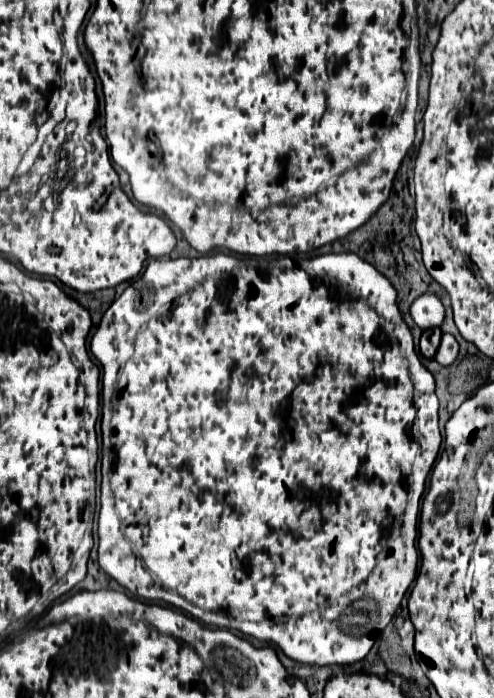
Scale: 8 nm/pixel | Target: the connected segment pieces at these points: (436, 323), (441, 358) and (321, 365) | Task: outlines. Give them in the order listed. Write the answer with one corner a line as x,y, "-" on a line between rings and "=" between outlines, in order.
424,293
420,295
412,307
410,307
412,319
420,329
430,329
430,327
440,327
446,319
446,311
444,305
440,303
440,299
432,293
=
444,335
434,359
436,359
440,365
452,365
452,363
456,361
456,357
458,357
458,349
460,349
460,347
458,347
458,341
454,339
454,335
=
328,253
318,255
312,259
300,259
300,257
252,257
252,259
238,259
232,255
204,255
198,259
152,259
148,261
144,273
130,283
124,293
108,307
108,311
102,317
102,323
98,325
98,331
94,333
90,341
92,355
102,365
102,397
106,399
108,387
114,391
114,413
110,423
110,441
112,441
112,453
114,463
108,473
104,471
104,483
102,483
102,497
100,497
100,519
98,519
98,535
100,535
100,547
98,547
98,563
100,567
122,587
126,587
130,593
148,599
148,601
166,601
170,605
176,605
178,609
190,613
194,619
206,623
206,625
218,625
226,629
242,631
244,635
250,635
258,641
268,641
278,645
290,659
310,663
310,665
348,665
364,659
368,651
372,649
374,641
378,639
376,633
380,633
394,617
394,613
400,607
402,597
406,595
408,587
416,579
418,573
418,515
420,515
420,503
422,493
426,489
428,473
434,466
436,455
438,455
443,440
439,429
439,401
434,393
434,377
432,373
420,363
418,353
414,349
414,339
410,333
410,327
402,319
402,313
398,309
398,293
394,285
376,271
374,265
364,261
362,257
354,253

